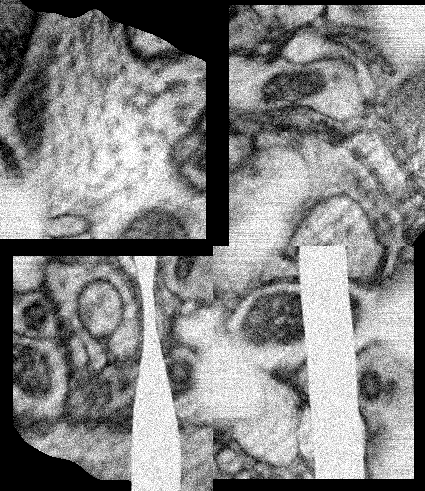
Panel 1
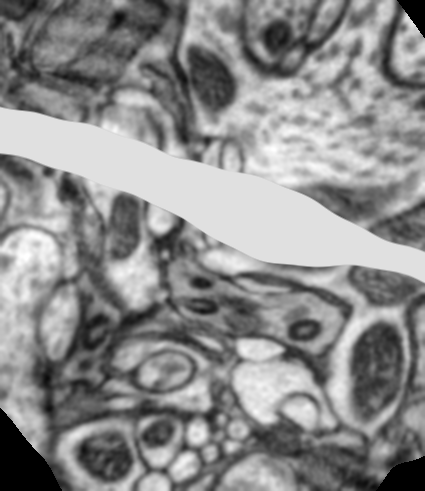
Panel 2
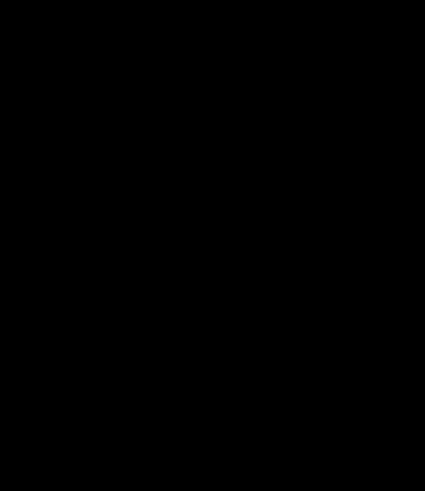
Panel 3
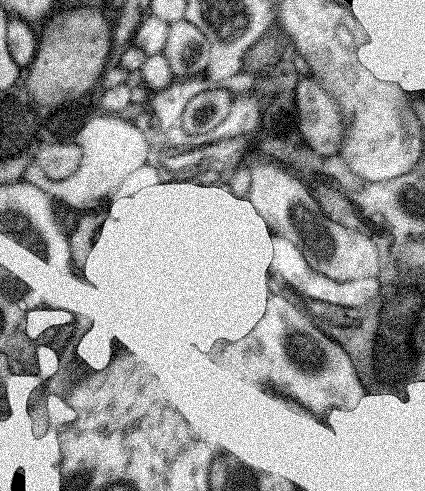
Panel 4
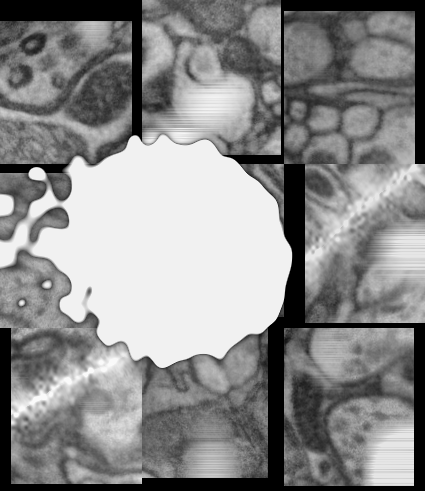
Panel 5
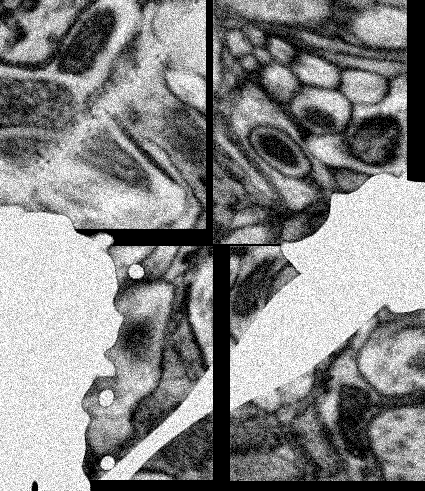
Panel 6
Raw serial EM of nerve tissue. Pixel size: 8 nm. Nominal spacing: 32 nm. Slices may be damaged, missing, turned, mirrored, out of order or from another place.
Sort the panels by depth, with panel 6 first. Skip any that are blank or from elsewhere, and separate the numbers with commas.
6, 5, 4, 2, 1

